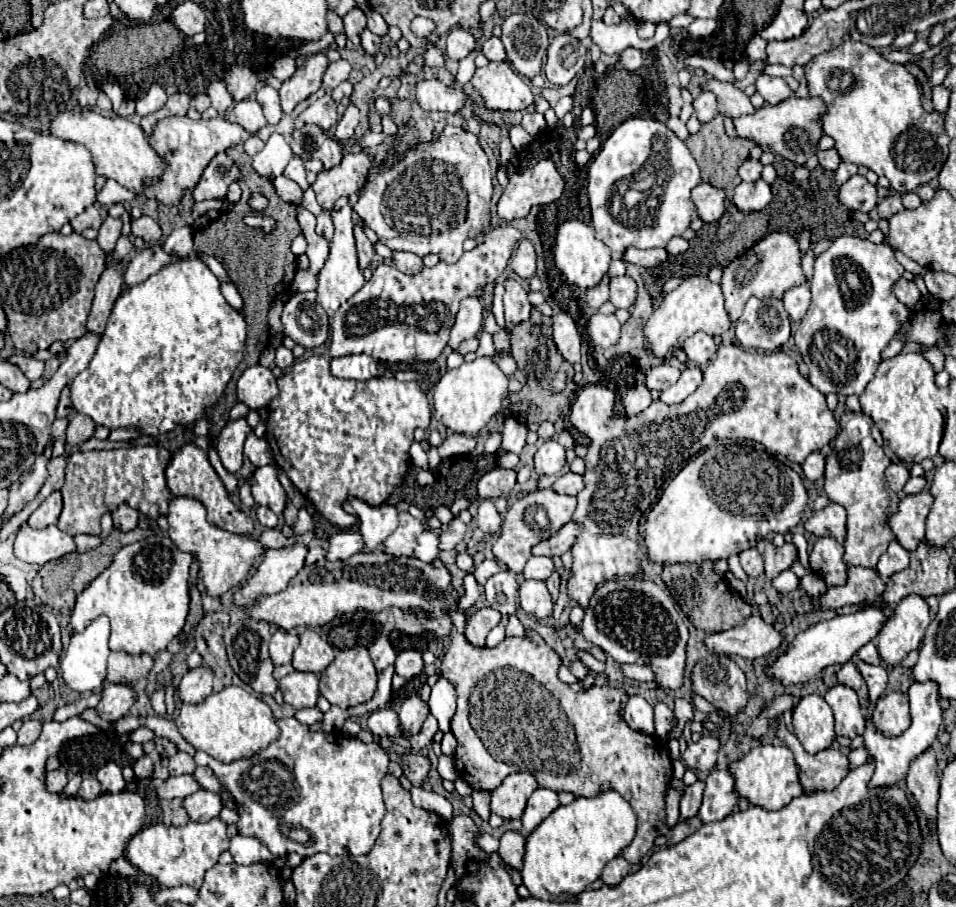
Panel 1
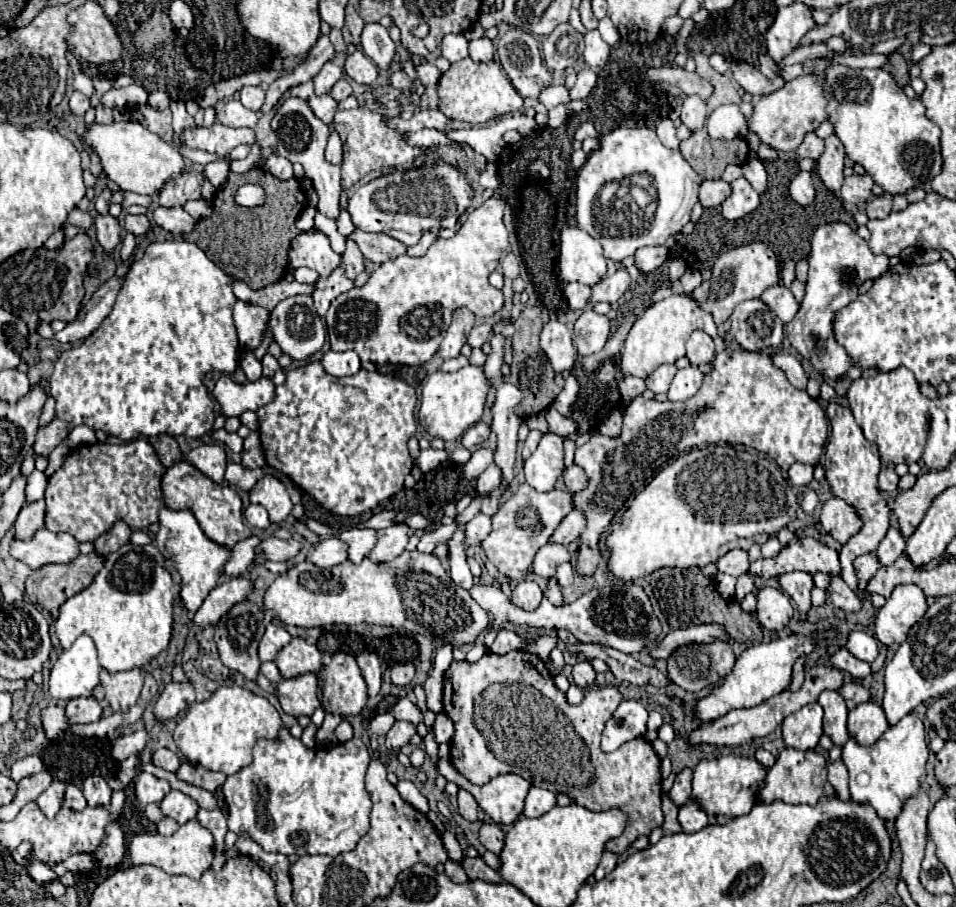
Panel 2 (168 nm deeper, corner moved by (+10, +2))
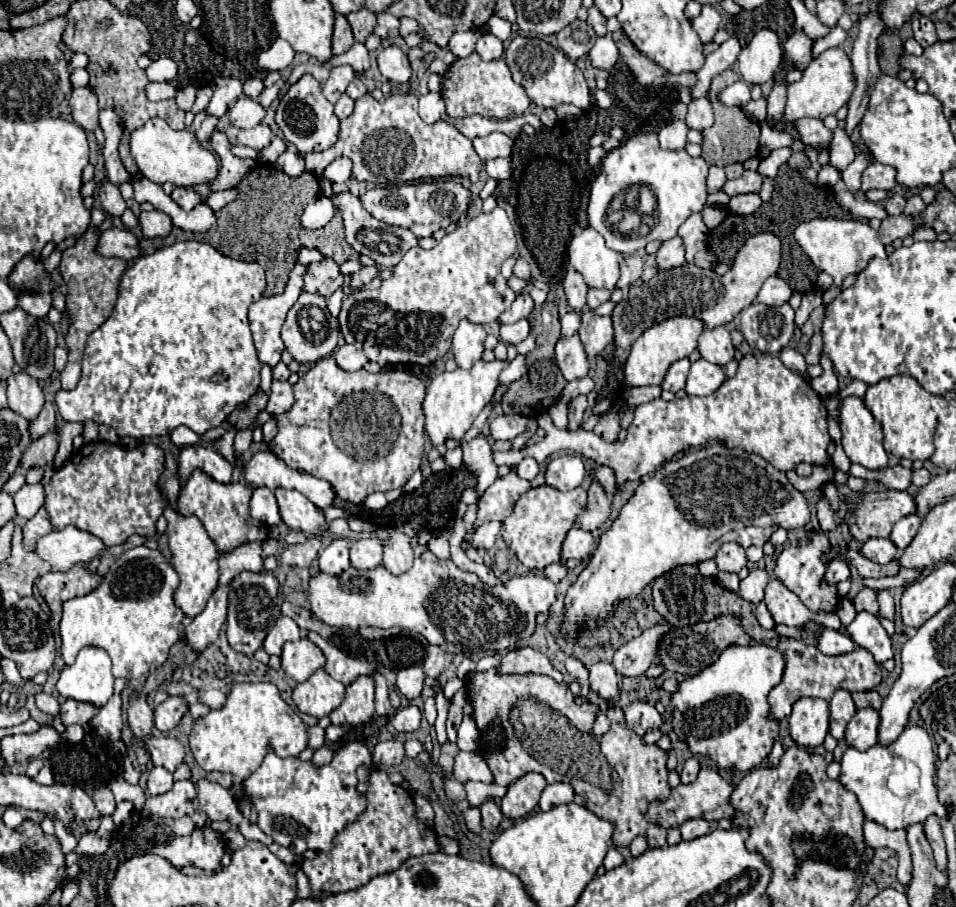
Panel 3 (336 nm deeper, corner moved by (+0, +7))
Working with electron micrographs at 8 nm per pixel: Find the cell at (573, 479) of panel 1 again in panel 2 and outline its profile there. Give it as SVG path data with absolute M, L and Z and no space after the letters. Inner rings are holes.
M572 465L564 471L564 485L570 493L576 493L576 491L582 491L586 487L586 475L584 471L578 467L578 465Z

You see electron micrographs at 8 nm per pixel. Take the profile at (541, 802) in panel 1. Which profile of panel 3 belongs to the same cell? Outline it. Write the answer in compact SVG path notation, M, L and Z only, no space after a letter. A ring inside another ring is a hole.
M556 782L556 784L548 784L542 792L542 798L540 798L540 808L546 812L554 806L560 806L560 804L570 804L574 800L574 788L572 784L568 782Z

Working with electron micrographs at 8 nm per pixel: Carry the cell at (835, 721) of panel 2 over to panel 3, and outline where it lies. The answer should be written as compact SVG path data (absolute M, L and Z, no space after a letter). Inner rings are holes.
M836 690L836 694L830 700L830 734L836 740L842 740L844 738L846 724L850 722L850 718L854 714L856 714L856 706L852 702L850 692Z

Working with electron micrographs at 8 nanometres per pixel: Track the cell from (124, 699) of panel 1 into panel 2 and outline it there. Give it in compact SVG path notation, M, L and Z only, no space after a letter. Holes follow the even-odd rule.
M94 697L70 699L66 705L66 717L70 723L94 723L102 717L102 705Z

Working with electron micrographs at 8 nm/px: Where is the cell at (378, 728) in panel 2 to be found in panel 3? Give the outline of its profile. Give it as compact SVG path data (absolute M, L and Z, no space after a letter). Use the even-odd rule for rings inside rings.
M410 704L406 708L396 710L396 714L392 716L392 724L398 732L414 732L420 726L420 716L422 716L420 708Z

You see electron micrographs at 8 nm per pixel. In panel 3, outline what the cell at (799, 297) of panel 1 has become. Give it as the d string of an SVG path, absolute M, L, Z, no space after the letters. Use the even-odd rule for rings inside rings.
M770 276L770 278L762 284L756 302L766 304L766 306L780 306L780 304L788 302L790 296L792 296L790 286L788 286L782 278L778 278L778 276Z

